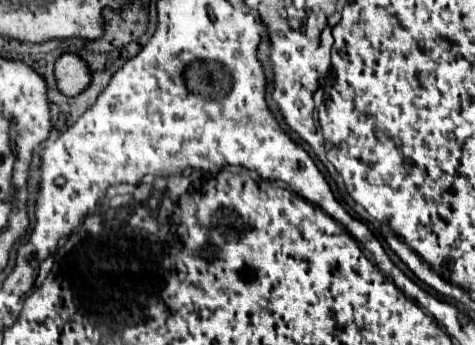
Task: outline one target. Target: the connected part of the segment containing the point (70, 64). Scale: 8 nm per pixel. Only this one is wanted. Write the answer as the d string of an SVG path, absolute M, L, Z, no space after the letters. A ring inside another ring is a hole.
M62 54L56 58L54 78L64 96L76 96L88 84L88 68L76 54Z

